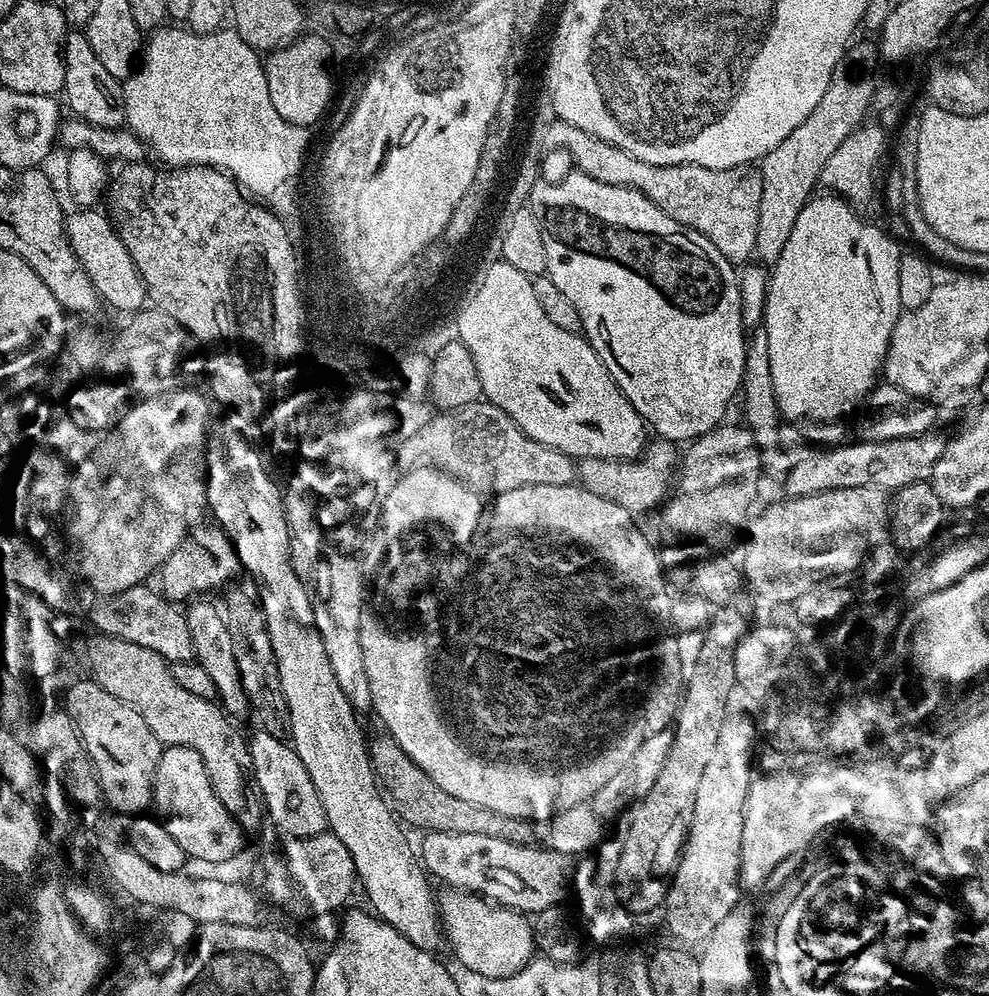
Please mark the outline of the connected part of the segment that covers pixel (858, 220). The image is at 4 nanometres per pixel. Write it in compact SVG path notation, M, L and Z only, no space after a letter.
M835 194L820 195L813 195L808 205L802 210L802 214L798 214L798 219L794 221L794 230L790 230L790 238L786 238L786 246L782 246L782 254L778 258L778 262L771 265L768 277L768 297L764 303L762 331L766 334L770 346L770 378L774 378L774 398L781 417L785 421L793 420L796 424L824 424L821 428L813 430L812 436L816 439L813 441L836 442L841 439L841 437L839 438L840 428L832 423L842 419L843 416L850 415L852 411L855 413L863 405L868 393L876 387L878 373L883 369L884 359L888 353L890 334L902 311L898 298L898 262L902 255L902 248L899 248L901 245L885 229L884 233L879 228L879 223L865 220L839 196Z

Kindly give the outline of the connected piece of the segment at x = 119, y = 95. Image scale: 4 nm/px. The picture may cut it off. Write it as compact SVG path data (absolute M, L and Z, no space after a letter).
M80 30L69 31L64 39L63 95L73 115L97 128L118 128L125 123L123 85L107 73L95 57L87 35Z

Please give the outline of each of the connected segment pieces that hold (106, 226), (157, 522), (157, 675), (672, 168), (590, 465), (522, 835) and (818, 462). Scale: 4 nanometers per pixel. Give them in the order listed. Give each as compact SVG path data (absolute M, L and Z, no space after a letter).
M81 207L66 220L66 231L68 241L78 254L78 260L90 274L90 282L94 282L96 292L100 295L101 301L112 308L117 308L123 314L139 312L145 307L146 293L144 283L134 266L134 258L122 246L122 238L116 233L116 228L111 219L103 211L98 211L95 207Z
M177 388L175 392L137 399L137 404L135 401L128 413L109 432L99 437L92 451L75 465L71 473L68 499L72 517L68 520L68 540L76 555L75 575L102 596L130 590L130 586L145 583L151 572L159 573L166 560L178 550L185 534L191 533L191 528L197 523L196 528L206 516L210 400L205 393L204 397L202 393L192 391L196 390Z
M103 634L93 637L88 644L91 679L100 684L106 694L114 694L118 702L126 702L126 706L138 710L161 745L198 750L198 758L202 758L202 766L210 778L210 786L214 794L218 794L218 802L226 806L227 812L245 833L258 831L262 820L265 821L266 811L256 785L249 741L232 725L235 723L228 713L216 700L198 698L190 694L190 690L178 686L172 664L164 660L162 654L154 654L154 650L146 650L146 646L134 646L134 642L126 642L122 638Z
M556 118L546 130L544 140L556 148L565 148L575 167L581 172L590 174L590 178L598 178L598 182L606 182L610 186L626 186L637 188L654 206L666 210L674 222L692 228L702 234L729 260L734 266L744 266L753 259L758 234L758 202L762 202L762 174L759 167L752 164L739 164L733 168L714 170L697 164L667 164L658 166L654 162L642 162L642 158L634 158L626 150L614 146L610 142L602 142L602 138L594 138L594 134L586 134L586 130L578 130L578 126L570 126L570 122Z
M653 439L645 447L635 460L611 460L610 458L581 457L578 462L578 482L581 487L592 494L598 494L598 498L606 498L610 502L622 506L622 510L633 514L659 509L663 505L670 489L674 484L674 477L678 471L678 448L671 440Z
M377 732L376 737L368 740L368 757L383 795L405 825L424 828L425 833L486 834L490 838L502 838L515 844L532 844L535 841L537 825L533 821L494 814L494 810L486 810L486 806L477 806L474 802L454 798L454 794L446 794L446 790L437 786L434 778L430 778L430 774L426 774L426 770L422 770L422 766L418 766L414 758L410 758L410 754L406 754L406 750L394 742L389 732Z
M933 430L910 438L894 438L886 442L860 440L855 442L856 444L812 446L816 448L793 459L792 469L783 477L782 484L788 496L805 496L826 490L846 490L854 486L895 490L902 486L910 486L914 482L928 482L934 474L934 466L938 466L938 462L944 457L948 442L947 435L943 436L939 430Z

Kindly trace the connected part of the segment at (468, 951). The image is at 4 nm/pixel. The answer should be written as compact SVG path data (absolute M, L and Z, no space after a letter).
M448 888L439 893L438 911L443 939L452 947L457 962L479 978L490 980L517 975L534 959L536 938L532 935L532 920L525 913L493 904L461 888Z

